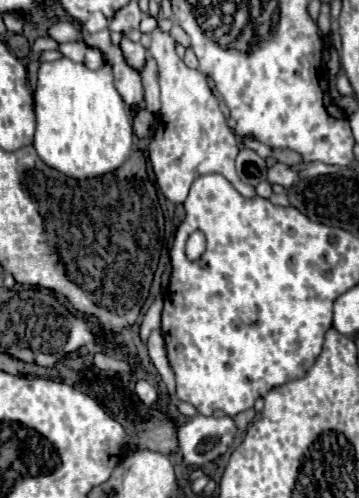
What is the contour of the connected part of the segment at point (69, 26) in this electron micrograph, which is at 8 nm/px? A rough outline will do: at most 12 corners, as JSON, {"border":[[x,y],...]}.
{"border":[[58,22],[48,34],[58,44],[80,42],[82,30],[72,22]]}

